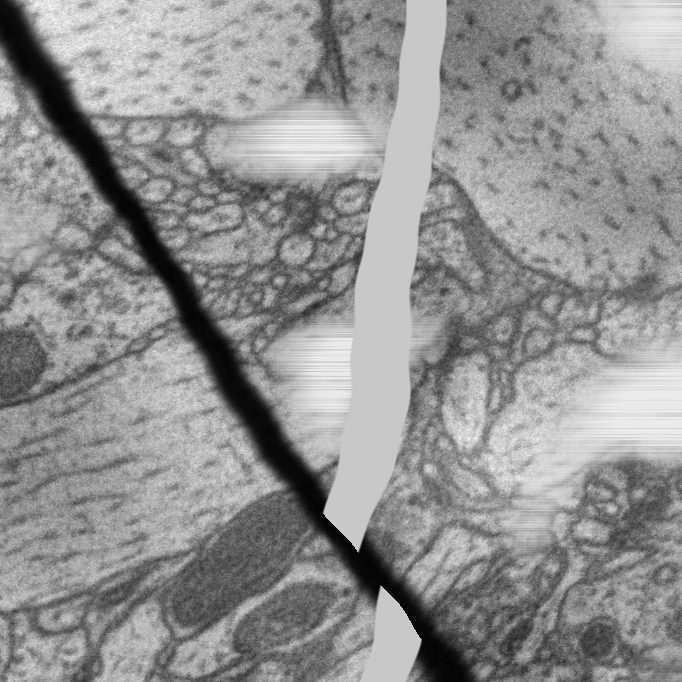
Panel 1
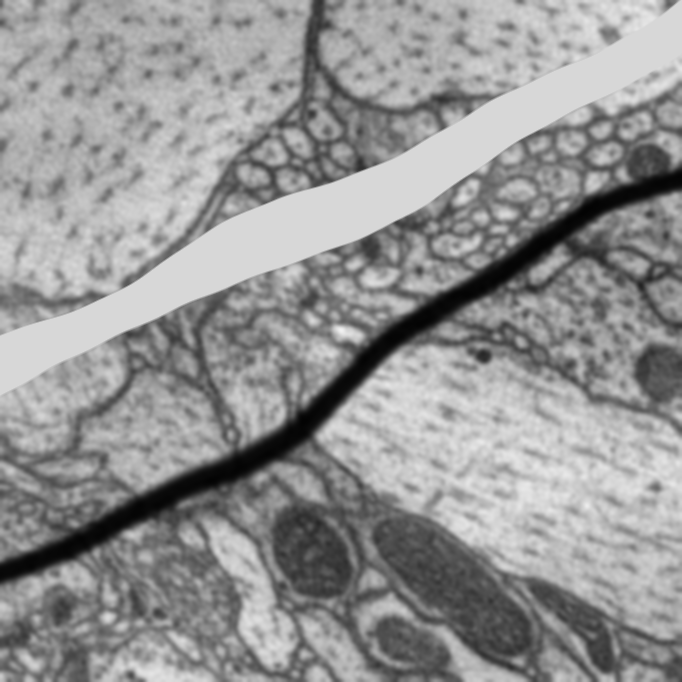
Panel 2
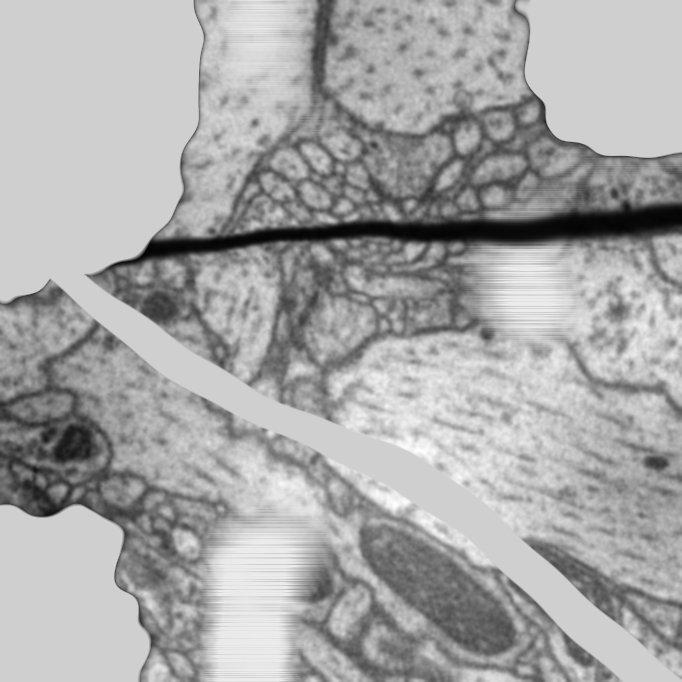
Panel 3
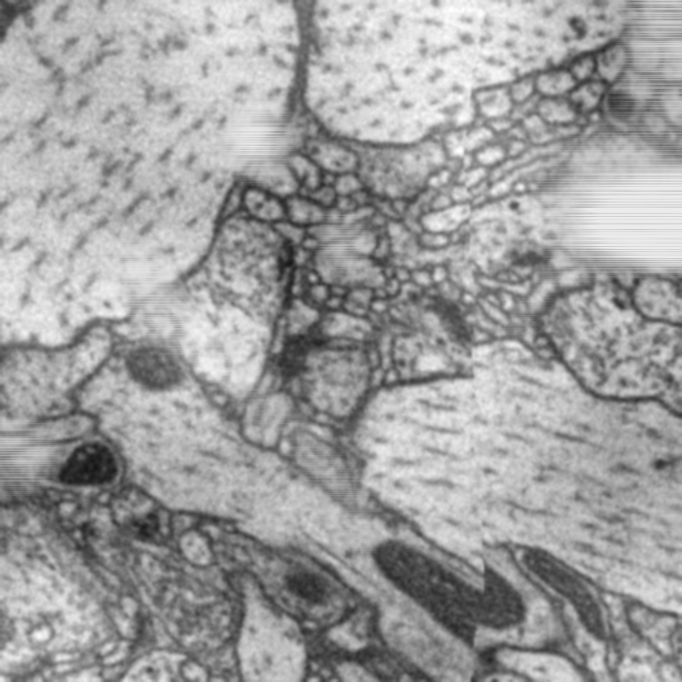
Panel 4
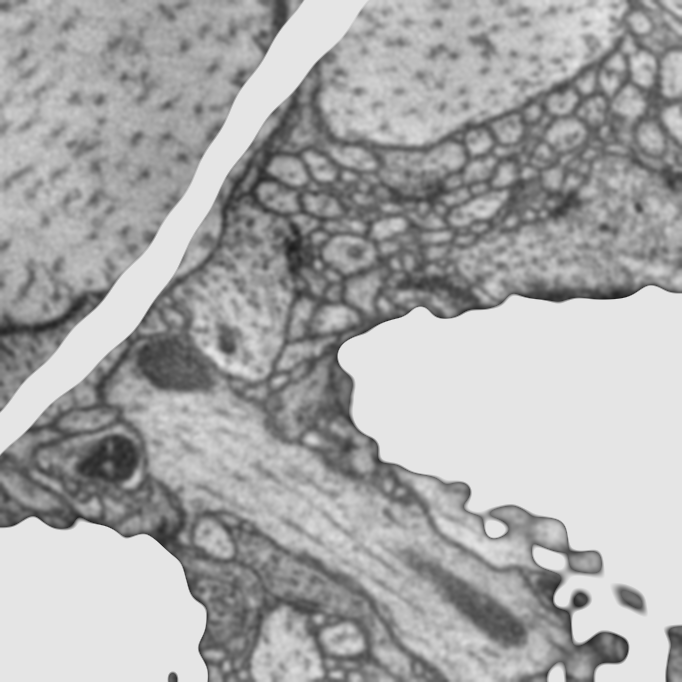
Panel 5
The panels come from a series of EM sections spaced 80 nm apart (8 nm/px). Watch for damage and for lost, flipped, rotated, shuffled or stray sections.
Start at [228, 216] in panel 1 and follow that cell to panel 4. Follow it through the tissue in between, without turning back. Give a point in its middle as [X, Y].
[443, 221]

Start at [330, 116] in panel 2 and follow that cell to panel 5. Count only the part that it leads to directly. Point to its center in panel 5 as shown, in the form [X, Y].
[356, 157]

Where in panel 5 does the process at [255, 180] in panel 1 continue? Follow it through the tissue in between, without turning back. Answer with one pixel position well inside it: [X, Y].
[415, 174]

